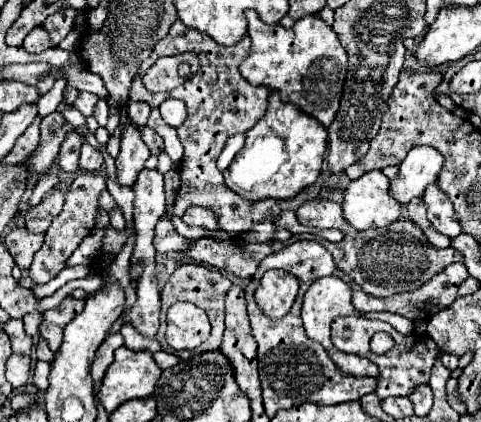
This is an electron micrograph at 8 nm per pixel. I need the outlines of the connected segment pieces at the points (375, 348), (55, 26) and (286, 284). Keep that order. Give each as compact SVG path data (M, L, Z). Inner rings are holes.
M384 332L376 333L370 341L370 348L376 354L386 353L393 346L394 340Z
M60 7L54 15L50 15L44 21L44 29L50 33L50 39L54 45L58 45L74 27L74 17L76 17L76 9L74 7Z
M274 269L262 277L260 287L256 289L254 297L256 297L256 303L260 305L260 309L268 317L280 319L292 307L292 303L296 299L296 291L298 291L298 279L290 277L284 271Z

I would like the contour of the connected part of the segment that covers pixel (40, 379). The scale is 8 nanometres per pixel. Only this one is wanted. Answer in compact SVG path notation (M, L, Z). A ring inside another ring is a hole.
M38 361L34 369L34 385L38 387L38 391L44 391L48 387L48 375L50 375L50 363Z

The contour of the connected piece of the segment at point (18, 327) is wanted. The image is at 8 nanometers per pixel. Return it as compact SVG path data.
M12 319L12 321L6 323L4 327L6 327L6 333L10 335L12 351L18 354L30 355L33 346L32 337L25 333L23 321Z

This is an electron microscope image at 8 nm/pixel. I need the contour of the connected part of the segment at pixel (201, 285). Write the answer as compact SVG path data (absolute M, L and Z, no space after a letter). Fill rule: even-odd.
M194 263L180 265L180 267L172 273L172 277L170 277L170 281L164 285L164 289L160 291L161 312L156 340L160 343L162 349L166 351L169 347L165 339L167 327L166 314L168 307L174 305L176 301L190 301L190 303L206 309L206 313L208 313L208 317L210 317L210 325L212 325L212 333L210 333L210 337L208 337L206 349L208 349L208 351L210 351L210 349L218 349L220 343L222 343L222 333L224 333L224 297L226 297L226 293L228 293L230 287L232 287L232 281L230 281L224 273L220 273L218 269L208 269L208 267L204 267L204 265L194 265Z

